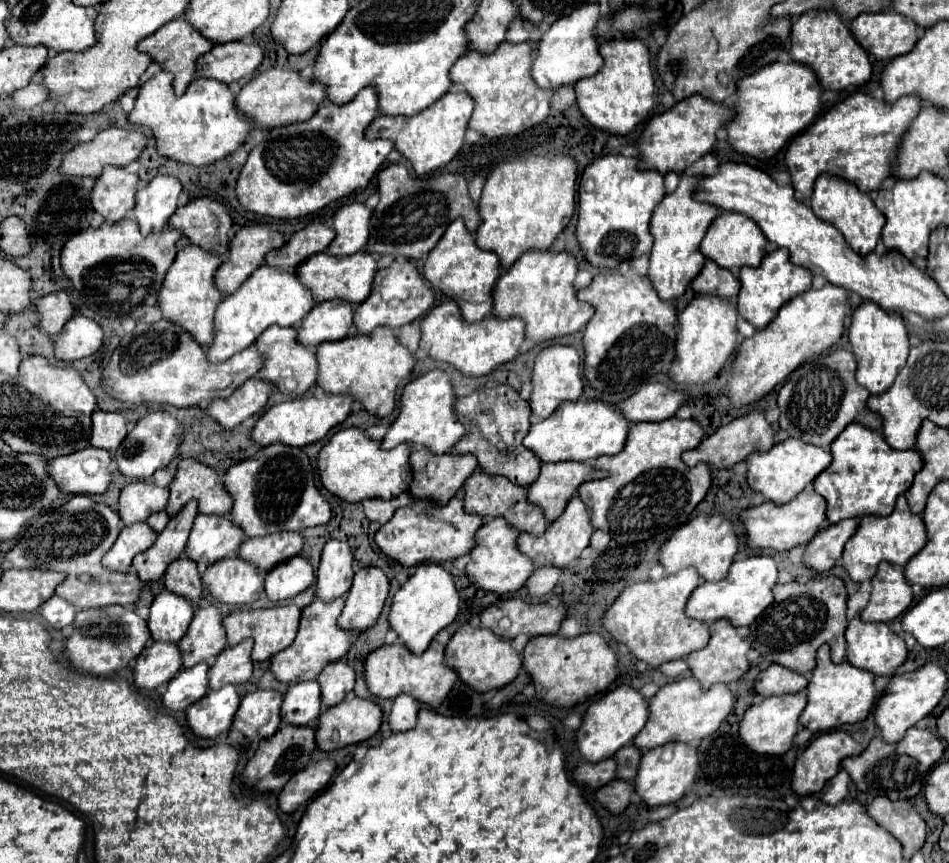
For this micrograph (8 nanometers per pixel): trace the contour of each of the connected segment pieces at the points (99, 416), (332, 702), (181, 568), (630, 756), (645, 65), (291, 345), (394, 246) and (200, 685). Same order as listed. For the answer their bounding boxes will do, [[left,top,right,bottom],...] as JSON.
[[90,410,128,452],[316,662,354,706],[164,558,202,608],[616,746,640,780],[574,40,656,134],[254,326,316,396],[366,164,480,258],[162,664,208,712]]

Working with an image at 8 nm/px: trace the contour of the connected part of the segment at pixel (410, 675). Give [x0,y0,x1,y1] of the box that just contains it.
[364,640,458,708]

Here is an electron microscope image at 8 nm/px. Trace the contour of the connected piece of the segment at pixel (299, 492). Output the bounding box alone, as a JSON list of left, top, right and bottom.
[224,442,330,536]

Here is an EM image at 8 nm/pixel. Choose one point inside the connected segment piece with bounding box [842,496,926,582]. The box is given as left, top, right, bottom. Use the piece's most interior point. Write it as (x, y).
(896, 538)

